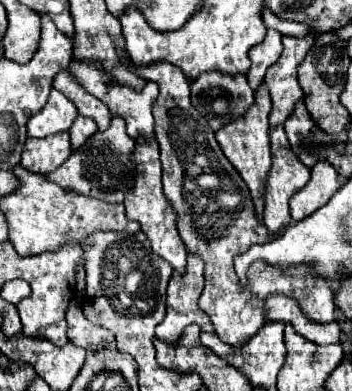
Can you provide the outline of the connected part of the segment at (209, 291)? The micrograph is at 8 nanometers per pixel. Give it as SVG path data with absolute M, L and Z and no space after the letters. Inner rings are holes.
M129 62L129 68L141 78L159 84L153 116L155 136L161 148L163 190L179 214L177 228L187 250L205 260L205 288L201 292L199 306L211 318L215 334L231 346L241 346L267 322L263 314L263 302L269 294L307 298L307 302L301 306L303 312L315 322L331 322L335 314L331 286L309 266L279 270L275 266L255 264L255 268L251 268L247 274L247 286L237 280L233 258L247 252L251 244L269 242L275 238L275 234L265 232L263 222L257 220L249 188L233 164L225 158L205 118L201 118L201 114L197 114L197 110L191 106L189 82L185 74L181 74L181 70L169 62L153 62L149 66L133 66Z

